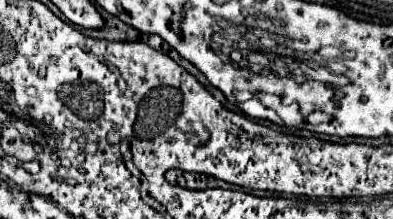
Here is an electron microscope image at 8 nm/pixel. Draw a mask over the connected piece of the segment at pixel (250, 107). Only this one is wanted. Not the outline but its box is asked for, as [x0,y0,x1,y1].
[239,100,281,124]

